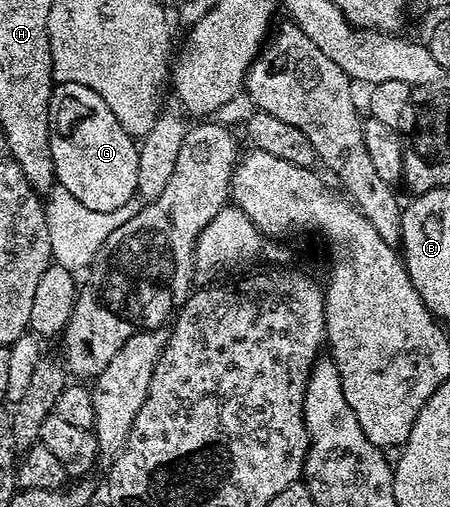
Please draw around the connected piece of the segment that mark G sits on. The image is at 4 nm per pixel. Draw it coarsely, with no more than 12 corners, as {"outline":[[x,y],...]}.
{"outline":[[92,88],[52,89],[56,181],[94,212],[137,197],[137,139]]}

